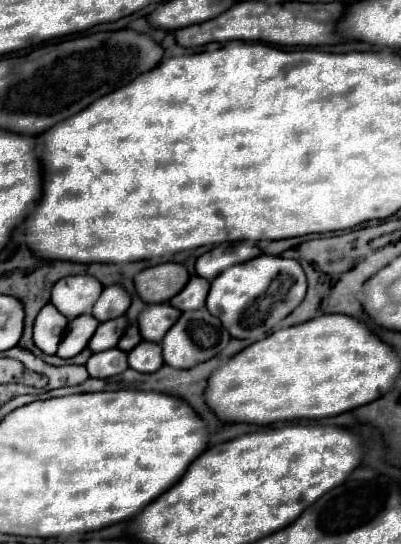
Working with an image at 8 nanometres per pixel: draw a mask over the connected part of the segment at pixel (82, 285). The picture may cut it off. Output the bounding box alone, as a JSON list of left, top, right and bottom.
[52,275,102,319]

